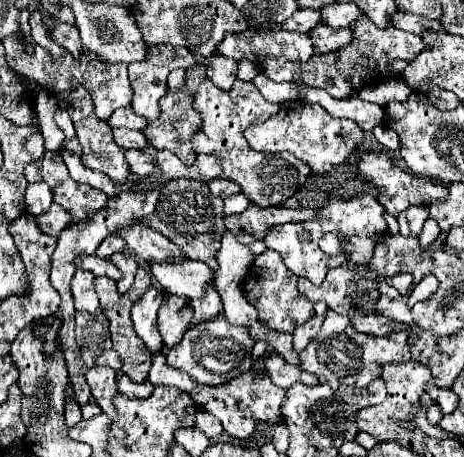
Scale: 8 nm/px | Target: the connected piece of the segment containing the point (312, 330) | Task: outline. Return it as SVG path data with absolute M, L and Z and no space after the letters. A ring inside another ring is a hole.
M322 302L314 304L314 308L316 308L314 318L294 330L294 352L298 352L298 354L300 354L300 352L306 348L306 344L310 344L310 340L320 332L324 314L326 314L326 310L328 310L328 306L324 306Z

